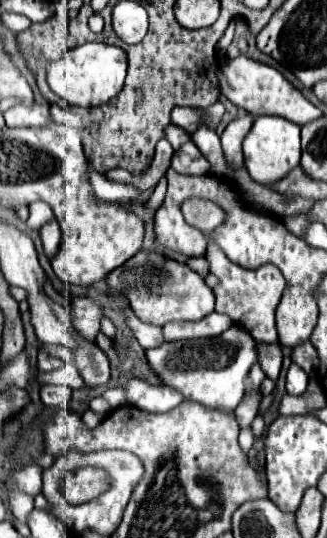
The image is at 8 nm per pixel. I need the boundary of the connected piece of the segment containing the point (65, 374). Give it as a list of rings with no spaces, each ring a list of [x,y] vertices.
[[[65,363],[61,369],[57,369],[53,373],[39,373],[35,377],[35,381],[41,383],[41,385],[45,385],[45,383],[63,383],[63,385],[71,385],[73,389],[81,389],[85,385],[73,363]]]

